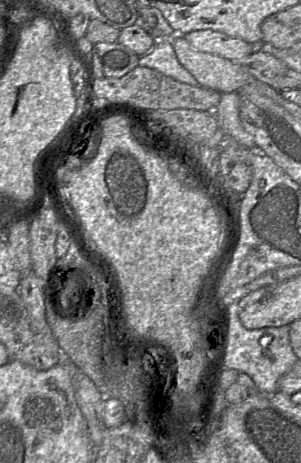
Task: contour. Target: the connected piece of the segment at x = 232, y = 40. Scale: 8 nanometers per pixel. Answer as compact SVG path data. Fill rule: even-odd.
M210 29L196 30L184 35L197 51L215 54L228 60L238 60L253 52L246 41Z

